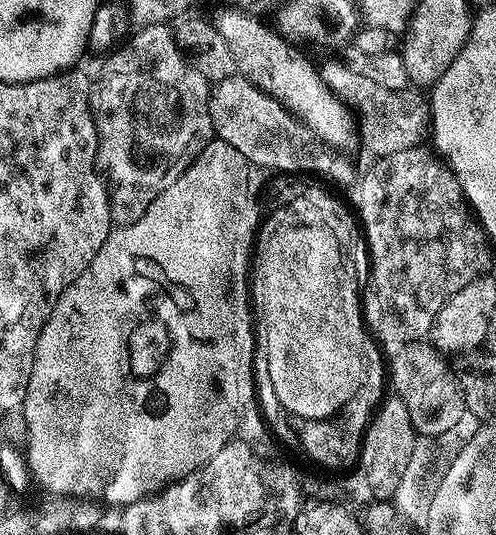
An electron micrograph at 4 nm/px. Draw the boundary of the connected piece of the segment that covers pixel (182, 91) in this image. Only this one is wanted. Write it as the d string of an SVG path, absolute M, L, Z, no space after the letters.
M154 23L148 27L140 27L134 32L136 35L128 41L124 47L119 47L103 64L99 67L99 76L92 78L89 83L89 119L95 122L95 159L93 155L93 167L99 170L99 175L103 178L102 186L105 188L105 200L109 219L116 228L127 227L133 221L137 221L145 213L145 209L149 209L151 202L161 193L165 193L165 189L169 189L169 185L173 185L173 181L177 181L177 177L181 177L181 173L185 173L185 169L190 163L193 163L201 153L201 149L209 142L213 135L211 126L211 114L207 111L207 101L209 98L209 83L201 77L201 73L197 73L197 69L193 69L190 62L180 51L179 46L175 44L173 31L167 23Z

